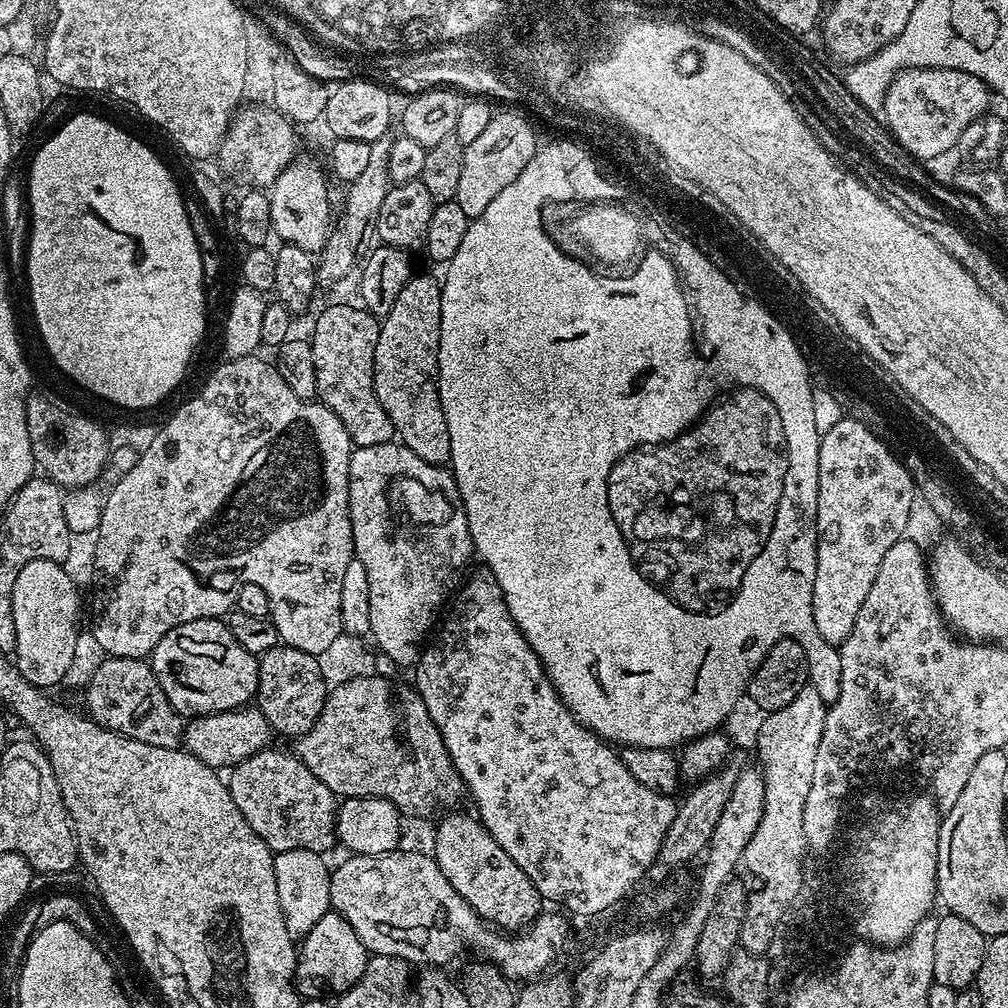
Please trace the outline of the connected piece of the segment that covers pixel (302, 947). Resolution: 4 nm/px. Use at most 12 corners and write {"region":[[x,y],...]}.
{"region":[[335,910],[298,944],[299,975],[343,994],[368,949]]}

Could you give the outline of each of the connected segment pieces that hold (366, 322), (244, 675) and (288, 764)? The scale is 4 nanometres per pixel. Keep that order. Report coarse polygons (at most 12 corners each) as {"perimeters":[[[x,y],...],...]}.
{"perimeters":[[[326,305],[310,335],[319,403],[357,448],[396,436],[374,394],[380,320]],[[223,619],[174,626],[150,663],[185,718],[253,703],[257,657]],[[291,751],[235,765],[234,806],[273,854],[337,843],[338,798]]]}

